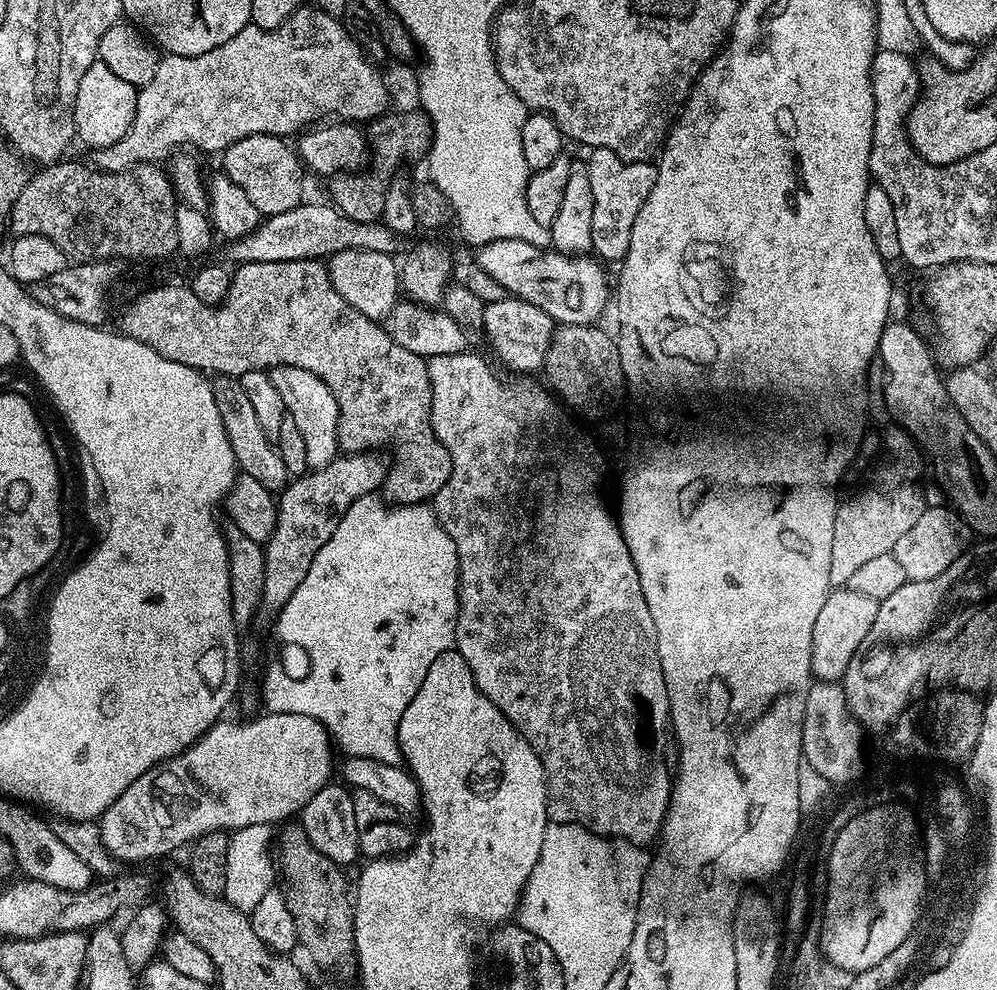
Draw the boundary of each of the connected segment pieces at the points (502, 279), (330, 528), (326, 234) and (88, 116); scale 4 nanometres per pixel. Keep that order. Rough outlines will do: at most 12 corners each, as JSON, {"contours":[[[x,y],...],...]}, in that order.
{"contours":[[[518,238],[475,264],[554,322],[595,325],[610,276],[591,255]],[[337,455],[291,479],[264,545],[263,607],[279,611],[387,461]],[[302,202],[227,245],[237,265],[320,260],[354,248],[392,256],[383,222]],[[97,58],[74,100],[76,137],[109,148],[130,128],[137,87]]]}

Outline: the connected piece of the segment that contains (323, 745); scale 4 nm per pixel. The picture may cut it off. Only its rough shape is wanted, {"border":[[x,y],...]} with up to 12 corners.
{"border":[[306,714],[217,720],[98,820],[117,862],[291,821],[333,779]]}

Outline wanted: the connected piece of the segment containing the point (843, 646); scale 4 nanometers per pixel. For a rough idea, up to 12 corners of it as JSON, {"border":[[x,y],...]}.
{"border":[[831,589],[814,621],[812,674],[840,682],[880,601]]}

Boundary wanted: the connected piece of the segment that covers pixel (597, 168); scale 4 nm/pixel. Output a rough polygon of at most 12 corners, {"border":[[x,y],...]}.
{"border":[[587,154],[592,252],[619,262],[657,165]]}

